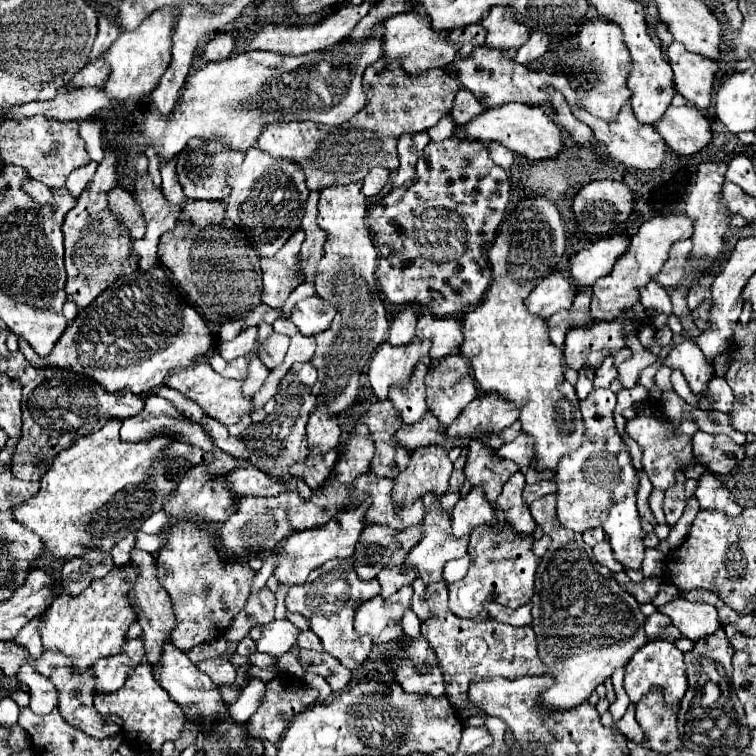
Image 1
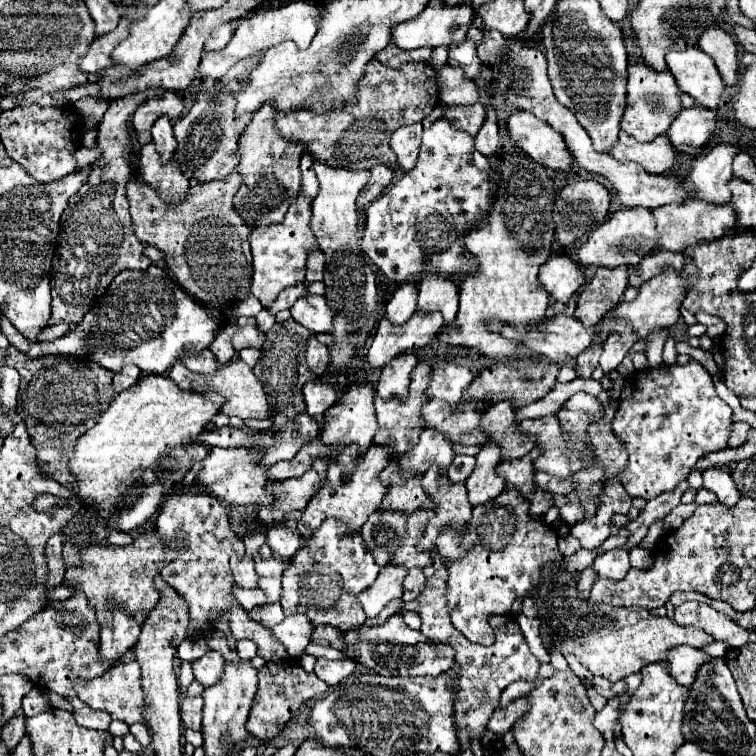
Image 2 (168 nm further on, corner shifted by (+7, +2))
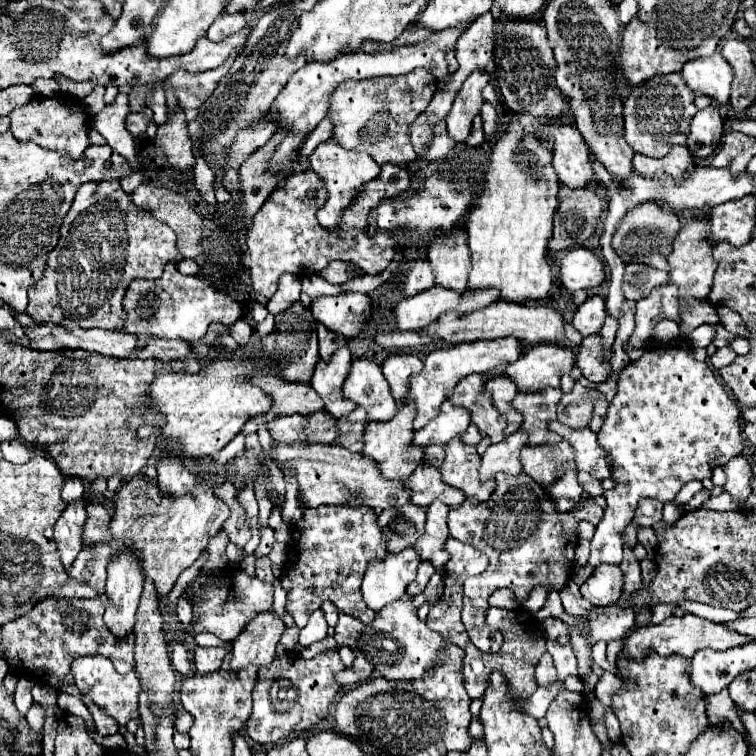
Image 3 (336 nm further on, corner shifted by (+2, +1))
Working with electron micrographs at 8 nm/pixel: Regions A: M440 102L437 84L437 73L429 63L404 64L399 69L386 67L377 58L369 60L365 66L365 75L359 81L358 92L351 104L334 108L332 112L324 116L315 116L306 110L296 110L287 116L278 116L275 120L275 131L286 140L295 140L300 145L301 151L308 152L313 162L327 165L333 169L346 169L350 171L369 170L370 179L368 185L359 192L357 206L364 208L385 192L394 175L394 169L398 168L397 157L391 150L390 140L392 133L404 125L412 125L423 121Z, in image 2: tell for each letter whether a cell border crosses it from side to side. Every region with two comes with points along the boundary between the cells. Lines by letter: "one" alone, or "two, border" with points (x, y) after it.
A: two, border (394, 168), (385, 164), (375, 164), (367, 169)

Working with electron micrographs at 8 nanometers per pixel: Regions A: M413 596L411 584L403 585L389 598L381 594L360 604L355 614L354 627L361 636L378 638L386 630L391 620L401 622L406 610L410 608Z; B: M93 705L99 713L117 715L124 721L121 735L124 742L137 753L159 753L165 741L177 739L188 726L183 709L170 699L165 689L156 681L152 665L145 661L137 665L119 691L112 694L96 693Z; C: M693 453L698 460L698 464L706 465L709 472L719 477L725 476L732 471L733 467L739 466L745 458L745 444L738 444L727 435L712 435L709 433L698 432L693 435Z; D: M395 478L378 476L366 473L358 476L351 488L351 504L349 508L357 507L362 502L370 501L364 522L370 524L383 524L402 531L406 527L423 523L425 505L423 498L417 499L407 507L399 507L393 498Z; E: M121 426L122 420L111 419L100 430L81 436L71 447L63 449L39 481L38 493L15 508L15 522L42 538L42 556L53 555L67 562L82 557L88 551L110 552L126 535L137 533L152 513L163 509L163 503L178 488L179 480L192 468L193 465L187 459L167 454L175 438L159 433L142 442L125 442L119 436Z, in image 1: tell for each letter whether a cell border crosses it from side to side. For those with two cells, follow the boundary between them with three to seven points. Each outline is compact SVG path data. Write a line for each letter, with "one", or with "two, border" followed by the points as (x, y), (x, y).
A: one
B: one
C: one
D: one
E: one

